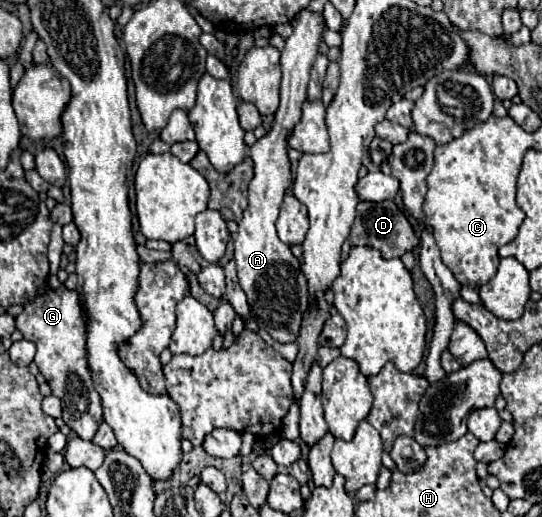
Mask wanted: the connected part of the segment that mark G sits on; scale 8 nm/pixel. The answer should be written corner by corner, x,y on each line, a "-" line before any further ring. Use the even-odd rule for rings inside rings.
65,286
55,290
47,288
41,296
35,296
23,306
23,312
17,316
17,330
25,340
37,346
35,364
51,386
53,396
61,398
65,424
83,440
91,440
99,428
99,422
103,420
103,412
101,396
97,394
89,374
85,354
85,312
79,292
67,290

